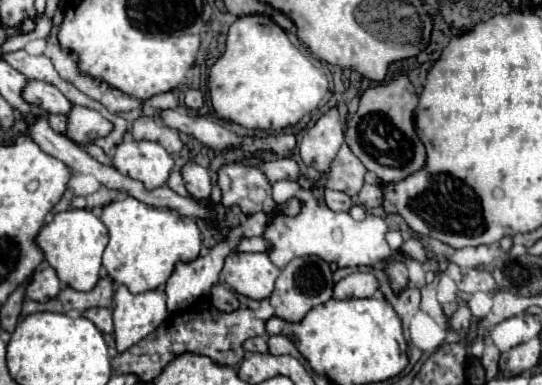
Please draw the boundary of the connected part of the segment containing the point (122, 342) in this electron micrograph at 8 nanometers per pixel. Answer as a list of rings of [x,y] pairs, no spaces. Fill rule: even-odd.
[[[116,286],[112,318],[118,352],[124,352],[140,342],[140,338],[148,336],[166,316],[166,298],[162,290],[132,294],[126,286]]]

